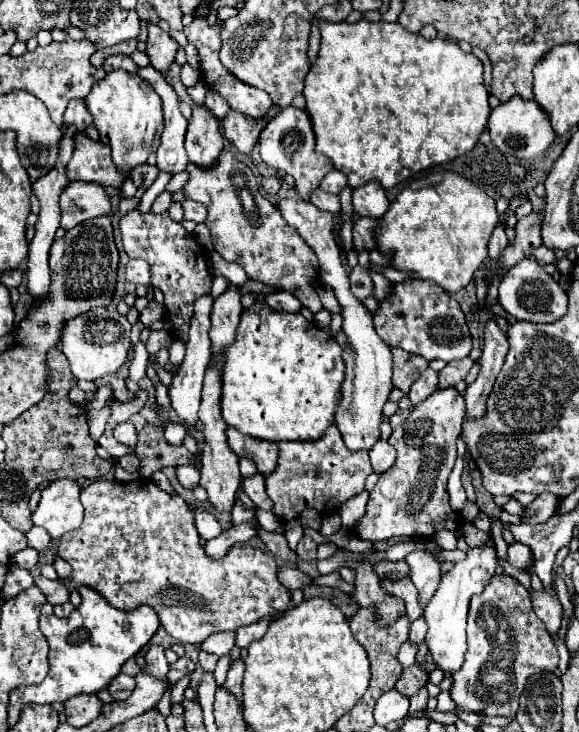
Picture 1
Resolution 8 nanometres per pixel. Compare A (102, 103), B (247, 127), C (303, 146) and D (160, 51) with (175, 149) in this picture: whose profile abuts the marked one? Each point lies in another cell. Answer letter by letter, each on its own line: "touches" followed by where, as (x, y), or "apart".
A: touches (161, 107)
B: apart
C: apart
D: touches (155, 68)

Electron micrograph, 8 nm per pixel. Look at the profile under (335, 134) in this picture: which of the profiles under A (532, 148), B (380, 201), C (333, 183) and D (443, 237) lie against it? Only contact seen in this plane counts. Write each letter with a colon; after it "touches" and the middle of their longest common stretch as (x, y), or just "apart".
A: touches (488, 118)
B: touches (371, 180)
C: touches (342, 174)
D: touches (418, 174)

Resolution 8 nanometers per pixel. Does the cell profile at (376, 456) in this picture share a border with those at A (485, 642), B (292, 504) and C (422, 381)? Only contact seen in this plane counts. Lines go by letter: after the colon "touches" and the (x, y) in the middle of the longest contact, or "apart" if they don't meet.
A: apart
B: touches (370, 462)
C: apart

